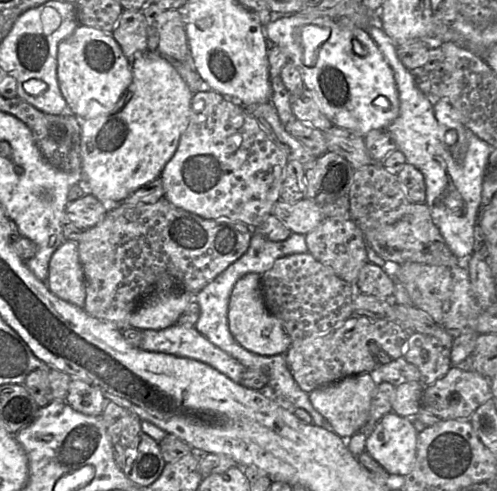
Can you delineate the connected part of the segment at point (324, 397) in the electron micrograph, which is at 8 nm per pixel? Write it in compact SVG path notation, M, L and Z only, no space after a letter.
M372 373L352 375L314 389L308 393L309 400L314 409L330 423L332 430L347 440L366 424L372 394L377 384L378 379Z

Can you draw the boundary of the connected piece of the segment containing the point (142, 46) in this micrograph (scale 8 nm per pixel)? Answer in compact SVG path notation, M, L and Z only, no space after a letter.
M124 10L112 31L112 36L130 65L147 52L147 22L142 11Z

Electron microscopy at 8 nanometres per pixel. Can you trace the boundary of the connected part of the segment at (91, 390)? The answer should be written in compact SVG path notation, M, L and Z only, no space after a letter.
M72 378L69 383L66 402L76 411L85 415L101 415L105 407L102 391L89 383Z

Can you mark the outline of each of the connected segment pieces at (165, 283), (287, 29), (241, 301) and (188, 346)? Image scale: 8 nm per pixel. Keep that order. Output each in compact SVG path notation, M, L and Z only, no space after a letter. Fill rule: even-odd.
M162 197L155 203L121 203L107 211L95 226L85 229L77 242L85 278L84 310L119 329L128 326L130 315L153 292L185 290L192 295L203 289L249 248L252 228L228 218L205 219L178 208Z
M299 14L273 19L265 29L268 37L284 49L289 61L299 68L305 88L311 91L322 112L333 125L365 136L372 130L387 129L396 120L400 102L394 72L367 29L357 26L349 28L340 25L337 19L329 17L308 18ZM379 96L384 96L390 101L390 109L375 106L374 101Z
M247 273L234 285L228 307L229 330L245 349L262 356L285 354L292 340L281 321L266 307L261 291L261 275Z
M174 324L165 329L142 330L141 349L179 357L192 358L213 367L239 383L245 367L235 358L216 347L193 326Z

